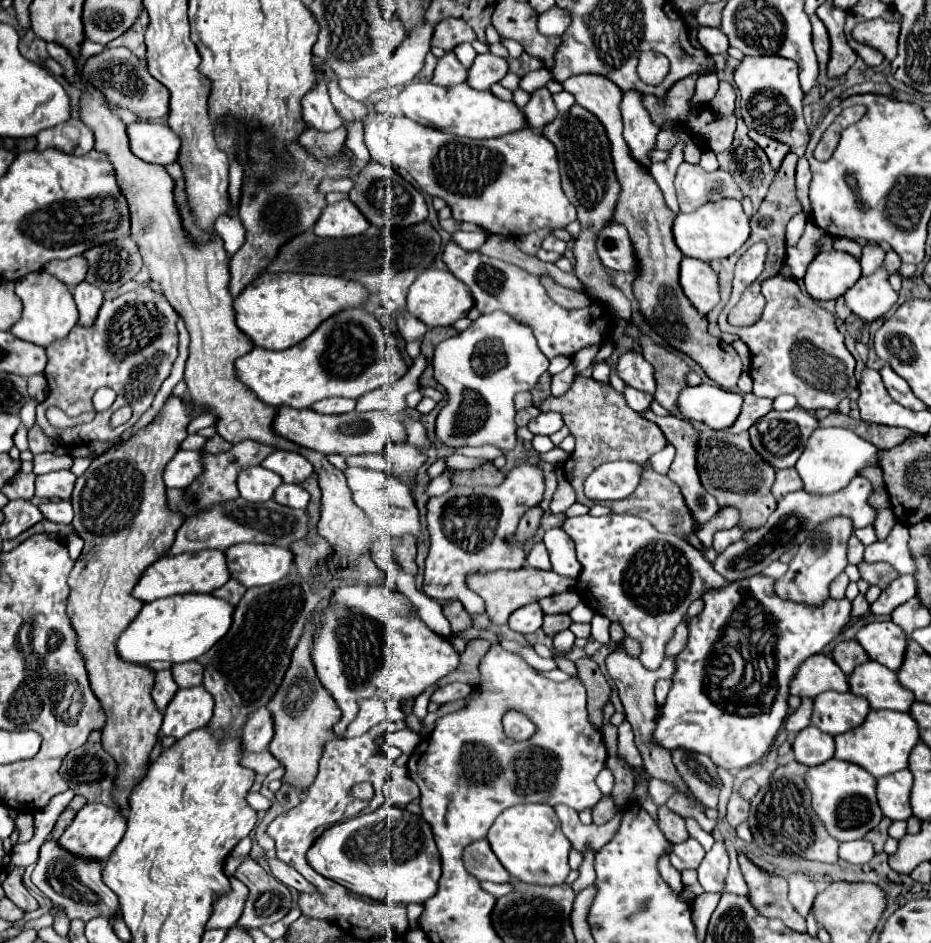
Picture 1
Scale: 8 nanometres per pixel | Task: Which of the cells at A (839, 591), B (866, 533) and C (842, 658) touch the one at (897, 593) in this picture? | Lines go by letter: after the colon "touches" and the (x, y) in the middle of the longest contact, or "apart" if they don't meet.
A: apart
B: apart
C: apart

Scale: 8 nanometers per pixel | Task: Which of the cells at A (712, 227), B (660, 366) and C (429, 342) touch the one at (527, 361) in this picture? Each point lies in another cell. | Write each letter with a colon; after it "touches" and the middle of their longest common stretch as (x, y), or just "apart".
A: apart
B: apart
C: touches (439, 342)

